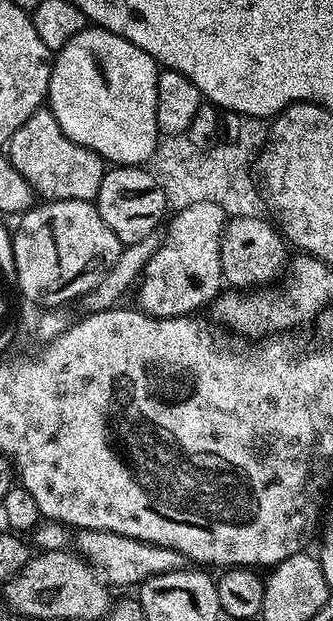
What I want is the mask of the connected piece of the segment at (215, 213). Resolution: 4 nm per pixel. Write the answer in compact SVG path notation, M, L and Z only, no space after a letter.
M201 200L201 204L189 204L174 211L165 226L167 235L162 235L157 252L153 252L152 259L143 269L144 275L137 286L138 309L154 318L186 318L199 312L195 310L202 306L210 307L225 286L221 272L221 236L228 221L229 215L221 208L221 204L213 204L209 200Z

